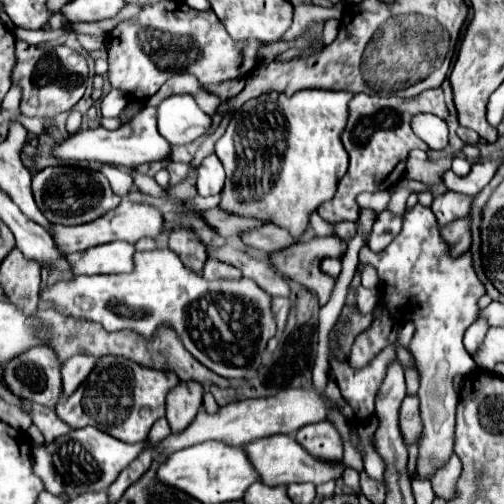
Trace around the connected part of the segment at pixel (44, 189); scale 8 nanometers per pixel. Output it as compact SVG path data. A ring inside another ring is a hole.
M49 166L45 170L39 170L33 176L33 196L45 218L53 224L63 226L91 222L103 216L105 212L113 210L121 200L117 194L113 194L109 182L101 176L101 172L75 166Z

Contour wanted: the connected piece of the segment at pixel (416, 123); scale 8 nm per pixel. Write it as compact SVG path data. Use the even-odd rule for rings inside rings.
M417 114L413 118L413 132L433 150L441 150L447 146L447 124L439 116L433 114Z

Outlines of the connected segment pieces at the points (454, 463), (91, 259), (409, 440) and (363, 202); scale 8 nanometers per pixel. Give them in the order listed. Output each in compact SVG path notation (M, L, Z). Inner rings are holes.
M451 456L449 462L431 480L435 494L445 500L451 500L455 496L455 482L459 474L461 474L461 460L457 456Z
M113 242L69 254L69 264L73 264L73 274L119 274L133 270L133 254L133 244Z
M407 396L399 410L399 428L407 446L411 446L421 434L421 418L419 418L419 400L417 396Z
M373 192L373 194L359 194L357 196L357 204L361 206L361 208L373 208L373 210L377 210L377 212L383 212L385 210L385 206L389 204L389 198L391 198L391 194L389 192Z

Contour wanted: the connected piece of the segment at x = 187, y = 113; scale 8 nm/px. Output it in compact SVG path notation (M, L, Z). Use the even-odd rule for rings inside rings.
M189 94L169 96L159 104L159 132L173 146L187 146L203 136L213 118L205 114Z

